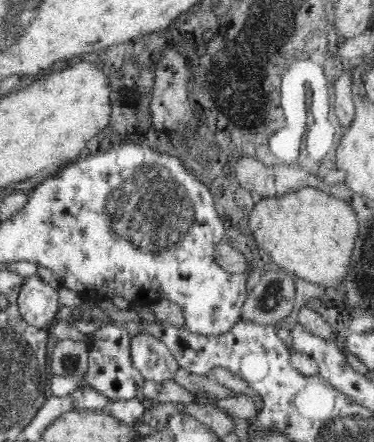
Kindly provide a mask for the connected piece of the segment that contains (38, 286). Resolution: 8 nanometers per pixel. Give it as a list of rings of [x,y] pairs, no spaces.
[[[37,273],[23,278],[19,287],[18,311],[27,323],[47,328],[56,319],[58,289],[45,282]]]

